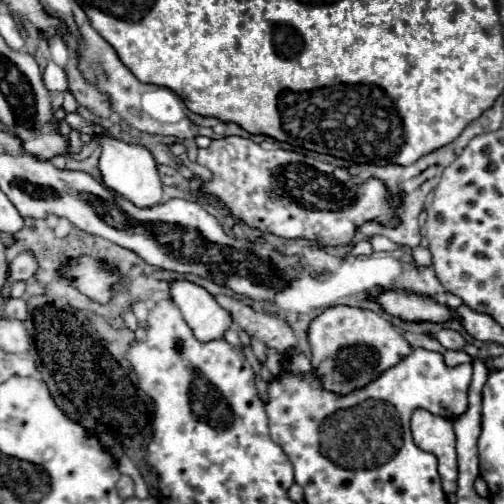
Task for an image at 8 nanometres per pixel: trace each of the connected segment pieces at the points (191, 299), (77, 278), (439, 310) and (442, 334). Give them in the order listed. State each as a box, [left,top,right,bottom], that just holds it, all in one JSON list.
[[170,281,232,341],[64,257,120,303],[376,291,452,321],[434,329,466,351]]

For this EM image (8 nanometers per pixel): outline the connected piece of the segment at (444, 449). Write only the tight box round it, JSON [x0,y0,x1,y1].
[412,409,458,495]

